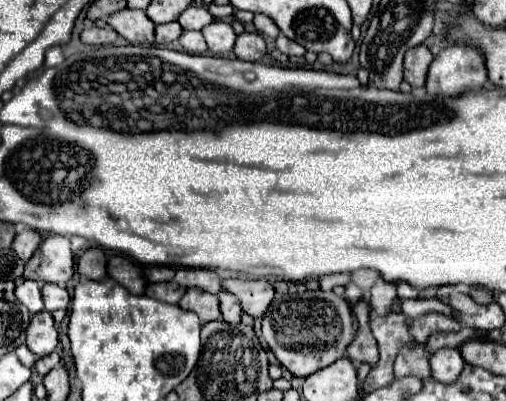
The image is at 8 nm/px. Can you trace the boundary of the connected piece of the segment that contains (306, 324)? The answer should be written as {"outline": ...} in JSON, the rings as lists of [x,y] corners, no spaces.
{"outline":[[[306,290],[304,294],[276,294],[270,308],[264,314],[262,320],[262,334],[268,342],[270,350],[276,354],[280,364],[292,372],[292,376],[306,378],[314,372],[318,372],[324,366],[330,366],[334,360],[342,358],[346,354],[348,344],[354,340],[356,334],[356,316],[352,312],[350,300],[344,296],[336,296],[334,292],[324,290]]]}

